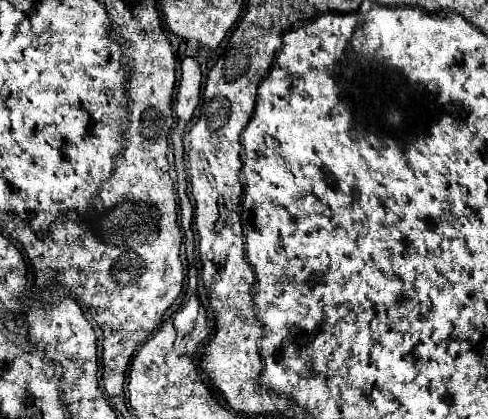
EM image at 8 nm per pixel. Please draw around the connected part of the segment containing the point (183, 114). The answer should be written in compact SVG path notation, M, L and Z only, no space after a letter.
M185 57L181 61L183 77L177 89L177 99L175 99L175 115L177 115L177 127L173 131L173 147L175 155L183 155L183 141L181 133L185 131L185 125L191 121L195 107L199 105L199 93L201 93L201 69L197 59Z

